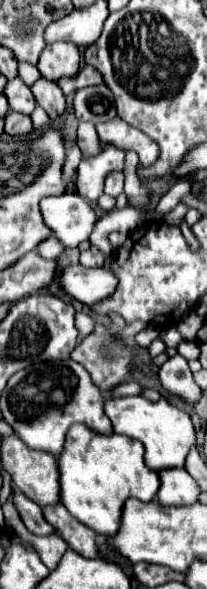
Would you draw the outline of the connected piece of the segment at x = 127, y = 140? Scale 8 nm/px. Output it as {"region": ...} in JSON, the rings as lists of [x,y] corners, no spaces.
{"region":[[[114,117],[110,123],[98,127],[98,135],[104,143],[112,143],[114,147],[120,147],[124,151],[136,151],[142,167],[154,165],[158,157],[158,145],[142,135],[142,131],[126,125],[120,117]]]}

